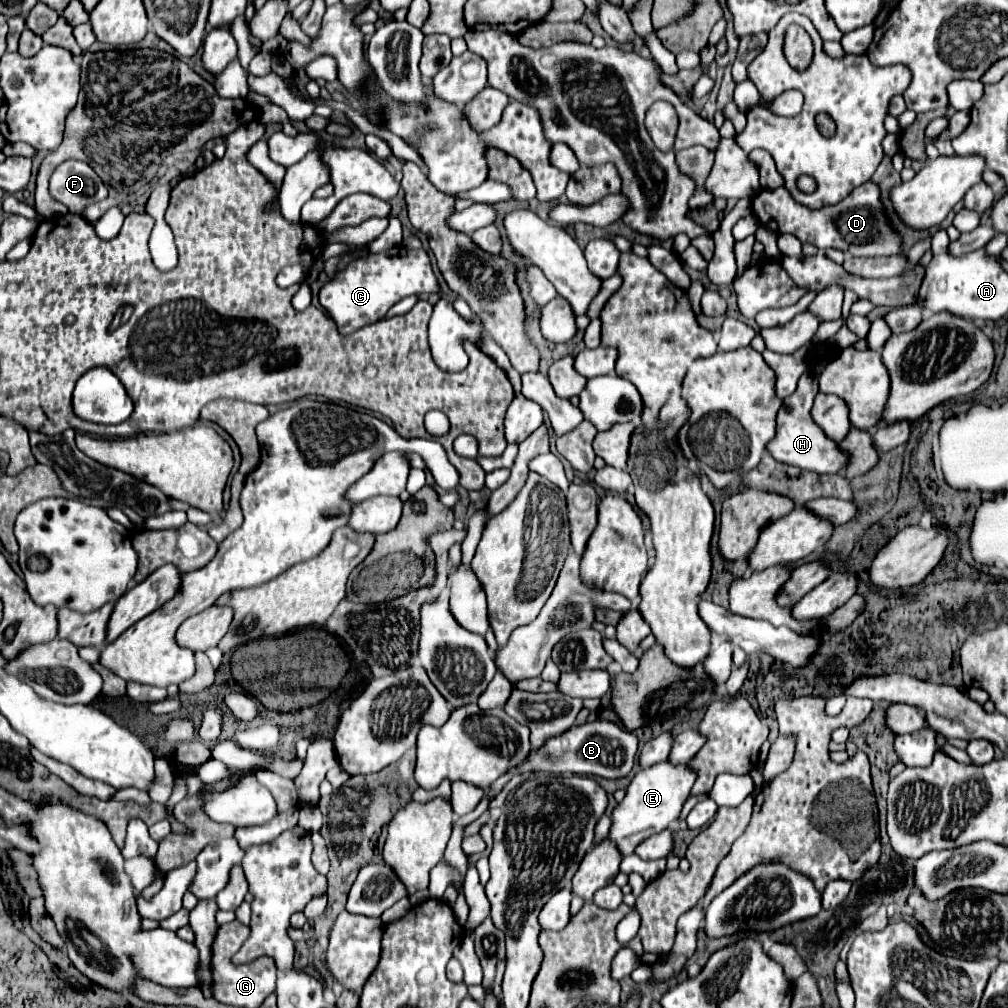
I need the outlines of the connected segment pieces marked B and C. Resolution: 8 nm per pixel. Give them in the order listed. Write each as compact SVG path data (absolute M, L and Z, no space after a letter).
M602 719L602 721L592 721L580 727L574 725L570 731L566 731L566 735L560 735L558 739L550 739L550 743L542 747L542 751L532 751L528 761L524 761L522 765L514 767L514 771L498 779L498 783L494 783L494 787L488 789L490 799L494 799L514 775L520 775L526 771L534 771L534 773L542 771L542 773L552 773L552 775L574 773L574 775L598 775L606 779L622 779L634 769L638 747L640 747L638 735L612 721Z
M402 246L402 255L389 256L388 253L366 255L362 253L350 267L338 273L330 283L326 283L320 291L320 303L328 311L328 315L338 323L338 331L354 333L364 325L376 323L384 319L388 309L408 295L434 293L438 289L436 275L430 267L428 253L423 248L406 250Z

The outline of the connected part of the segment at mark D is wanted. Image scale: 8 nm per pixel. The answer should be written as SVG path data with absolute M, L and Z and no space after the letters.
M868 181L862 187L856 187L842 203L834 207L824 207L820 211L810 211L800 203L790 199L790 193L784 187L778 189L762 189L752 199L752 213L760 221L760 225L776 231L776 233L792 233L802 243L812 243L818 249L836 247L854 257L874 257L874 255L894 255L900 251L900 237L892 231L882 203L878 185Z

